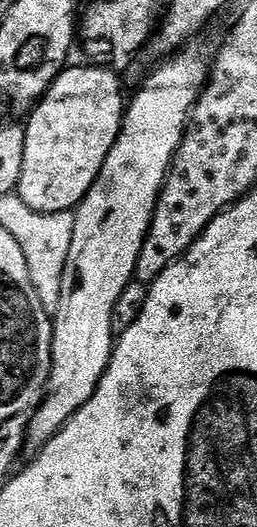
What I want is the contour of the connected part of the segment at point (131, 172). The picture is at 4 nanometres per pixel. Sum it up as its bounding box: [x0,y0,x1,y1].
[25,50,208,452]

